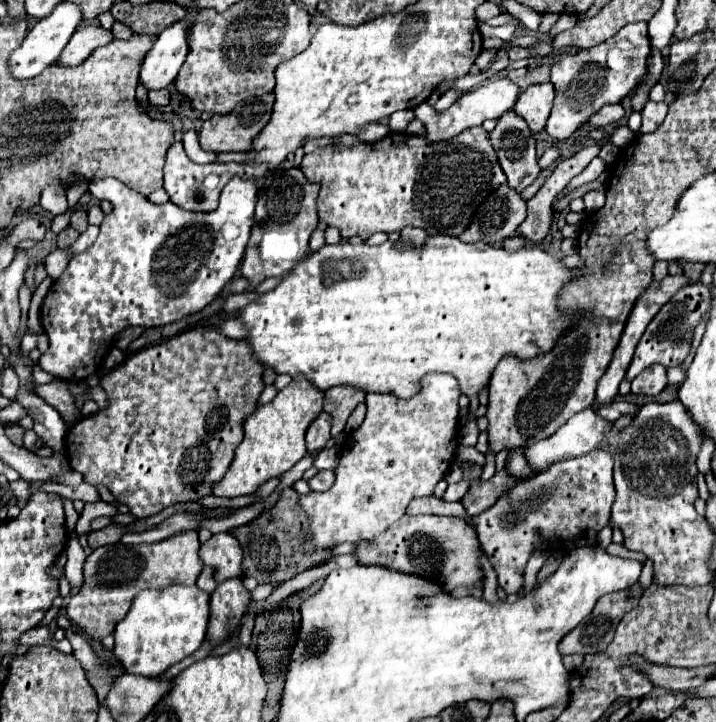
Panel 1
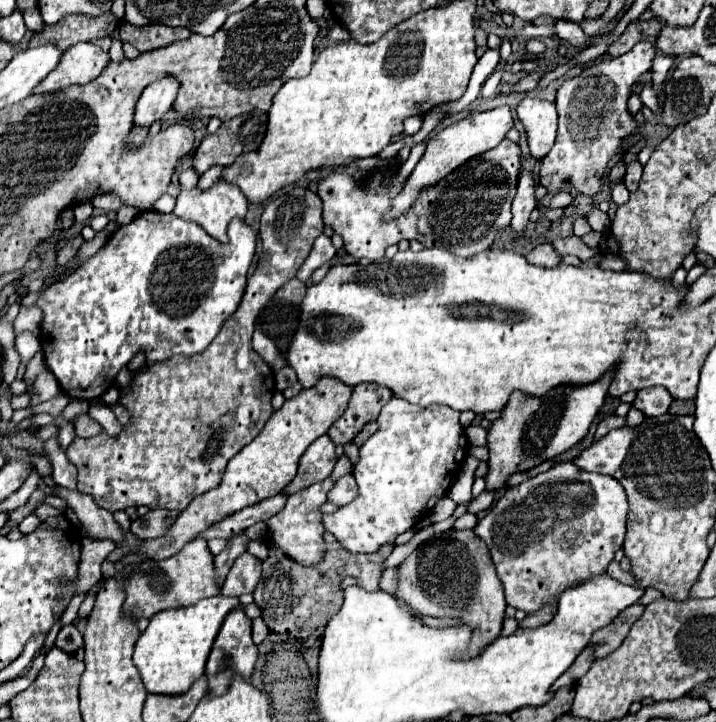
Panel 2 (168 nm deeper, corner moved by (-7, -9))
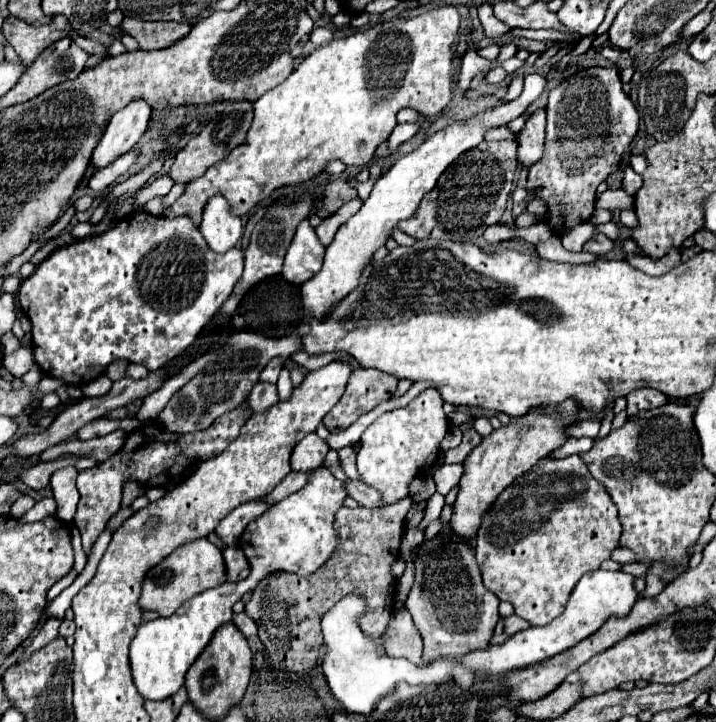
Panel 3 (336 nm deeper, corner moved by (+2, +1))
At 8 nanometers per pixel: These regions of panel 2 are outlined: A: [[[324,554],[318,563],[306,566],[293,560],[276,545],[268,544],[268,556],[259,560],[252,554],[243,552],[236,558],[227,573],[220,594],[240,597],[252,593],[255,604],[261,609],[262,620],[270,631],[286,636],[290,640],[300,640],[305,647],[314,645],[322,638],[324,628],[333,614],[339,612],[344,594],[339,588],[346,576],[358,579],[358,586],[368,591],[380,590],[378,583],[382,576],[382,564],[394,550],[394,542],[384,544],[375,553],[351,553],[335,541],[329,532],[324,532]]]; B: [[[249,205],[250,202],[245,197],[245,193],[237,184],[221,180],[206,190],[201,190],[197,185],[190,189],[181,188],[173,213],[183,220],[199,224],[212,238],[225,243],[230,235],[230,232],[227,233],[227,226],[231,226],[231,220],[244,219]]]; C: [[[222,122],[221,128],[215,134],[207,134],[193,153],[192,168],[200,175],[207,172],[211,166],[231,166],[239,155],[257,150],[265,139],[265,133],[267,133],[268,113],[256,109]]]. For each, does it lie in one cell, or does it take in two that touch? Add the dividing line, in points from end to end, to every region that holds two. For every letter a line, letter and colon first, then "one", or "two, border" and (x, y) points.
A: two, border (262, 561), (260, 577), (252, 592)
B: one
C: one

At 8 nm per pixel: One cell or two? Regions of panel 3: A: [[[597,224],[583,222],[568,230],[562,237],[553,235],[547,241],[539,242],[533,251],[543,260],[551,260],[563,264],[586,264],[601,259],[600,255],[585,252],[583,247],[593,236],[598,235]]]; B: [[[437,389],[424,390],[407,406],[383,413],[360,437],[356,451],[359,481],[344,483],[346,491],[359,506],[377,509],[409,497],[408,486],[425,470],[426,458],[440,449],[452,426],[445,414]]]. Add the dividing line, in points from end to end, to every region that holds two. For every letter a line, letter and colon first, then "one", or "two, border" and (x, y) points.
A: two, border (561, 237), (561, 243), (569, 251), (583, 250)
B: two, border (360, 480), (371, 485), (378, 492), (383, 504)

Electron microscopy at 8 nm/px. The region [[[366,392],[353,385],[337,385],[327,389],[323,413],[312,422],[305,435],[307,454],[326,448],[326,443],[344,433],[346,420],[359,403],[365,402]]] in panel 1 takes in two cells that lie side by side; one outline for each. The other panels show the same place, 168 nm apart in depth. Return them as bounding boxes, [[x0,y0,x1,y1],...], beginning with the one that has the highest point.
[[323,385,366,438],[305,412,332,454]]

